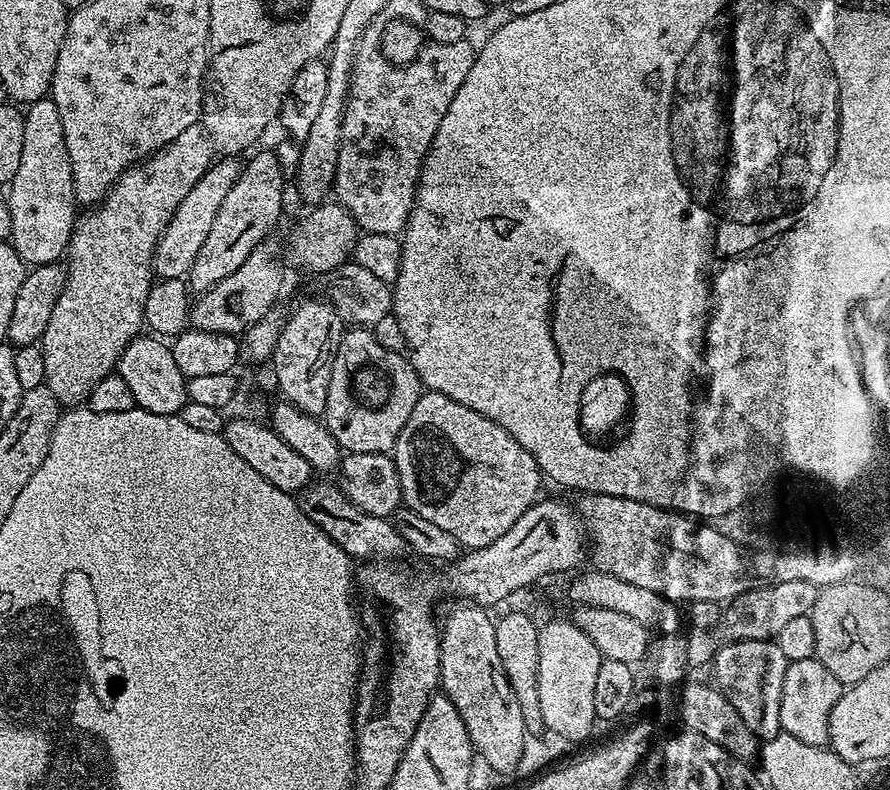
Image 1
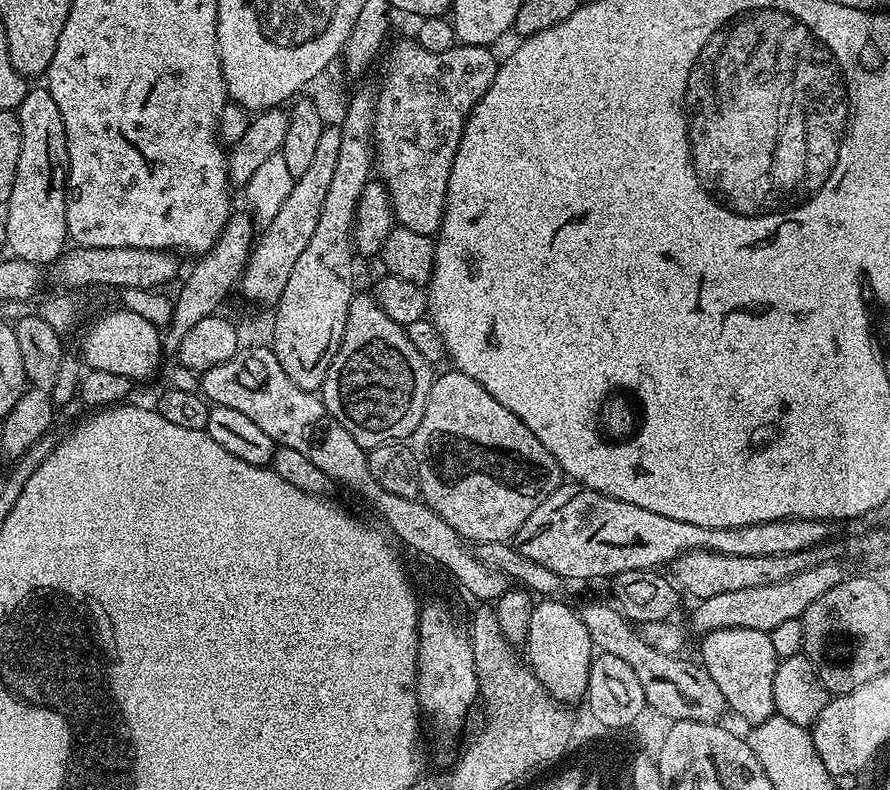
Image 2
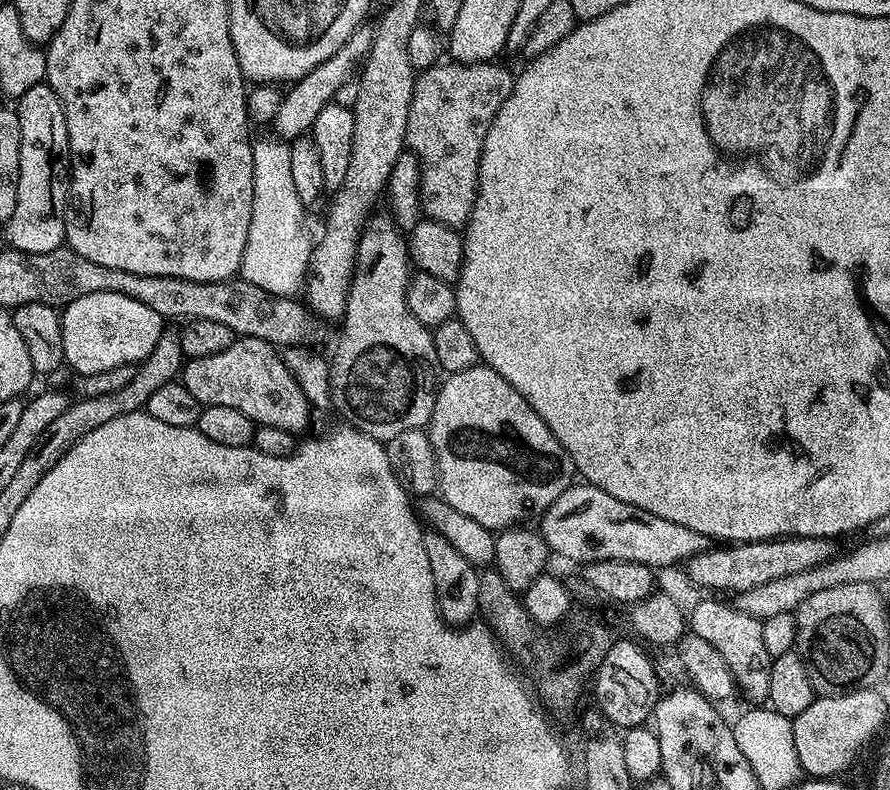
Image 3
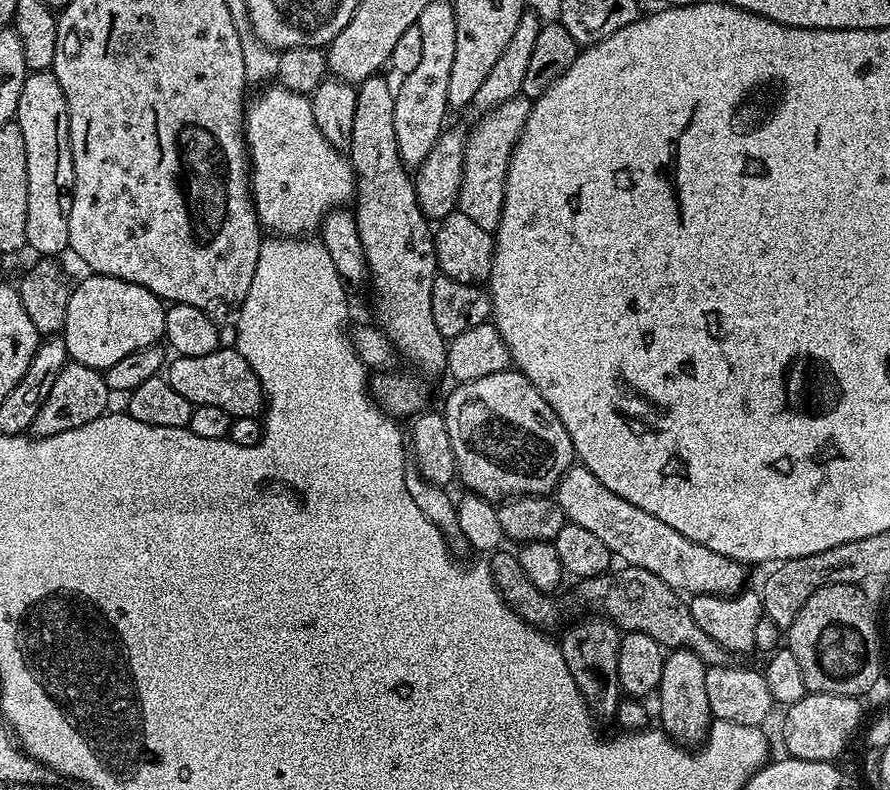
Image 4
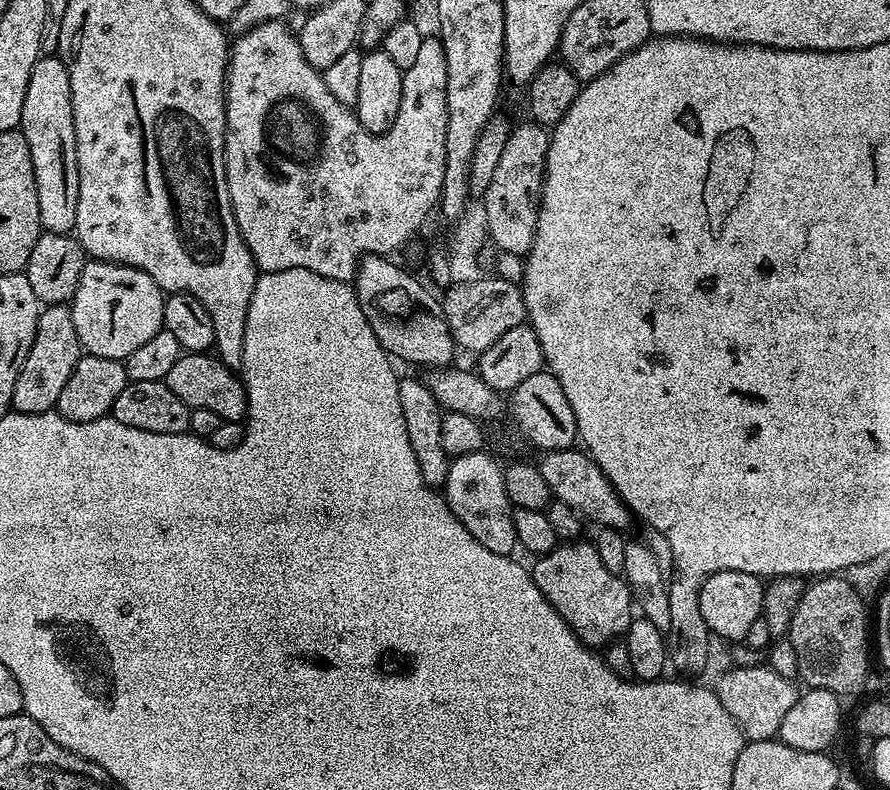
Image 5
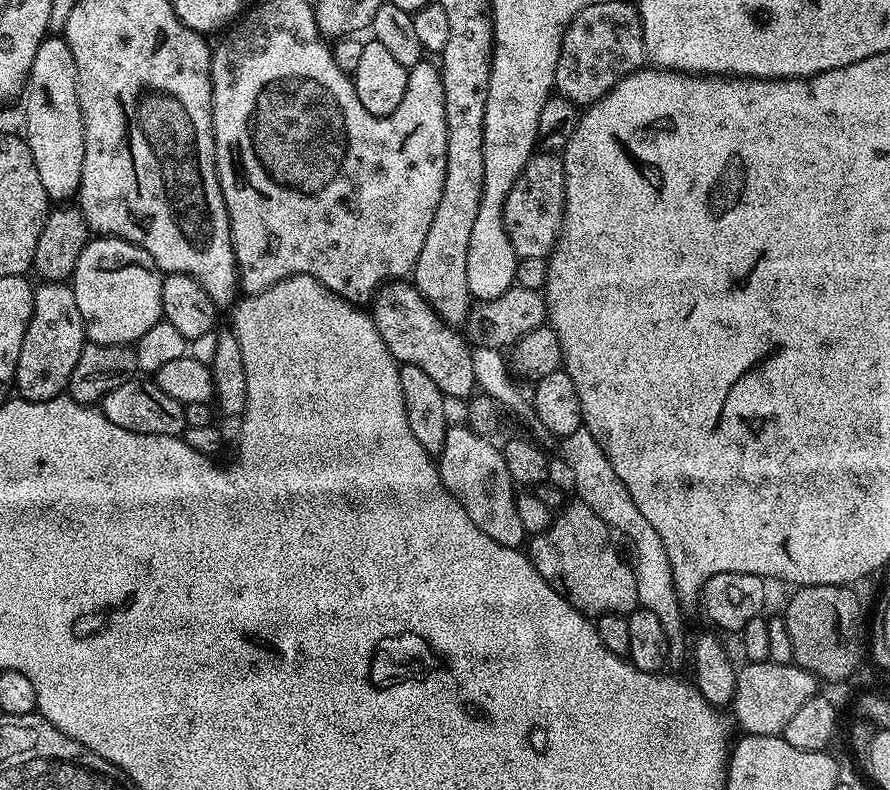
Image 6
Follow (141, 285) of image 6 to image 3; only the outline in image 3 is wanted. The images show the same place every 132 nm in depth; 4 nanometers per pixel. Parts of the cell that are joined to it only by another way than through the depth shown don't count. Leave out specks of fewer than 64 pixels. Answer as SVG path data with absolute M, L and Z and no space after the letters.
M99 292L74 298L62 309L62 346L64 364L76 371L77 377L99 374L114 366L139 364L154 350L158 338L162 338L166 322L150 306L130 298L126 294Z

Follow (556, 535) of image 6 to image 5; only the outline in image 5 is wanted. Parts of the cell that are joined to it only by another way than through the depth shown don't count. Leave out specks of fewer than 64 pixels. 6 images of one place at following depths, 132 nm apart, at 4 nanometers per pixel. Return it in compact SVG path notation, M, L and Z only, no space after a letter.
M584 538L573 539L571 542L557 543L556 547L549 552L543 553L536 565L531 565L532 581L542 590L542 594L562 614L564 623L567 624L569 632L587 644L593 650L603 649L605 646L619 641L632 625L634 619L634 593L623 575L611 572L606 565L600 561L600 552L592 544L587 544Z

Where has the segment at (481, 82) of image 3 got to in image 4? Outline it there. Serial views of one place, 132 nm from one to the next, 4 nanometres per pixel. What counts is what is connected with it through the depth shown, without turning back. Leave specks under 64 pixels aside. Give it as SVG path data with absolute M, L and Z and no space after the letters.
M523 94L510 98L502 106L485 111L481 115L484 117L468 132L468 145L464 148L464 181L460 187L458 208L466 214L466 218L478 222L478 226L487 232L495 233L500 225L510 158L524 133L532 105L533 101Z

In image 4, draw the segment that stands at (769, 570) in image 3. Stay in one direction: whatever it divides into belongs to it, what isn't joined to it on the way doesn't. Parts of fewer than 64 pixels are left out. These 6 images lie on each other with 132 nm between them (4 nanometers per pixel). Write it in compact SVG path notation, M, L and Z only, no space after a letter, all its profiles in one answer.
M579 462L573 463L558 481L554 498L558 506L562 506L565 521L590 530L606 544L613 557L621 556L627 567L650 570L650 574L662 578L662 582L681 594L726 596L745 587L745 565L726 558L726 554L709 550L707 546L698 546L698 542L690 542L690 538L678 534L674 526L666 526L666 522L654 518L654 514L638 510L634 502L618 498L614 490L602 486L602 482L598 482L598 478L594 478L594 474L590 474L590 470Z

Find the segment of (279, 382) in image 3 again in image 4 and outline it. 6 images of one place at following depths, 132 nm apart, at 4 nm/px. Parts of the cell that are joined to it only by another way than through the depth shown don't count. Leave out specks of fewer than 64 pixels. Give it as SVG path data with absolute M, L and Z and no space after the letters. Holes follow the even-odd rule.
M221 346L215 352L202 354L202 358L189 356L176 356L167 365L166 378L182 398L186 398L193 406L218 406L226 410L232 417L254 416L259 417L260 407L264 404L265 385L254 374L254 370L238 354L235 347ZM172 364L172 365L171 365Z

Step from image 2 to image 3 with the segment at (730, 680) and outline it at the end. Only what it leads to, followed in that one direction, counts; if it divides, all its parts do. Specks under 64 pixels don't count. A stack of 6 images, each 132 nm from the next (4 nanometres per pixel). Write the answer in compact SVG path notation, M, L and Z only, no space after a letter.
M712 598L716 600L700 600L697 599L690 608L690 632L691 635L702 638L705 642L710 642L710 646L714 646L714 650L718 650L718 654L722 654L722 662L726 662L726 666L730 666L730 674L736 679L737 687L741 693L752 699L752 702L767 701L768 691L770 690L770 670L772 669L773 656L766 652L765 643L762 642L762 624L758 618L754 618L750 614L746 614L742 610L738 610L731 603L723 604L723 599Z

